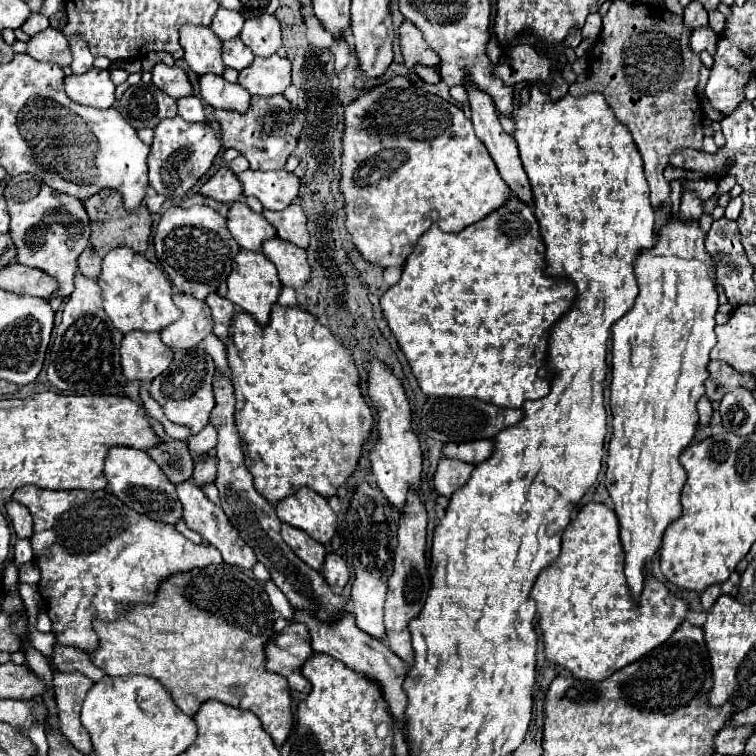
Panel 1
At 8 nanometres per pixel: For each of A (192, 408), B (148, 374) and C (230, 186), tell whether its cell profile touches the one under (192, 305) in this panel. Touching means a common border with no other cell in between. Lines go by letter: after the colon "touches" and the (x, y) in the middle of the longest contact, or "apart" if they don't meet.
A: touches (187, 349)
B: touches (164, 342)
C: apart

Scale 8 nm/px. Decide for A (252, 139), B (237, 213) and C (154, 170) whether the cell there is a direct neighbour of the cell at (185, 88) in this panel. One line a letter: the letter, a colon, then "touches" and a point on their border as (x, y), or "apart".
A: apart
B: apart
C: apart

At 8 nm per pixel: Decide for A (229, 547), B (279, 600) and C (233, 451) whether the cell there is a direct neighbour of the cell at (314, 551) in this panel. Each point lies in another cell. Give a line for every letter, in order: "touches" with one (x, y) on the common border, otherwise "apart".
A: apart
B: apart
C: touches (293, 550)

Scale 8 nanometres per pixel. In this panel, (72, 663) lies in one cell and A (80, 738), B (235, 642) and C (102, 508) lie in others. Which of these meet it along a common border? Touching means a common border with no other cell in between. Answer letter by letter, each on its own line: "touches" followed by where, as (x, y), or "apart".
A: touches (77, 672)
B: touches (95, 664)
C: touches (72, 646)

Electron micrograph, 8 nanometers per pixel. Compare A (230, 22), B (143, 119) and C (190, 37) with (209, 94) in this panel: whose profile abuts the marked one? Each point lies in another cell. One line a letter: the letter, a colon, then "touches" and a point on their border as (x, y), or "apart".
A: apart
B: apart
C: touches (209, 73)

